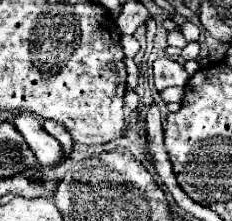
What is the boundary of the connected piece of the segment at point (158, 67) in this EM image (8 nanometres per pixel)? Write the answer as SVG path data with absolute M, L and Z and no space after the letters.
M159 59L153 65L153 73L155 73L155 89L163 91L165 87L177 85L177 87L185 87L189 73L185 71L185 67L173 59Z

